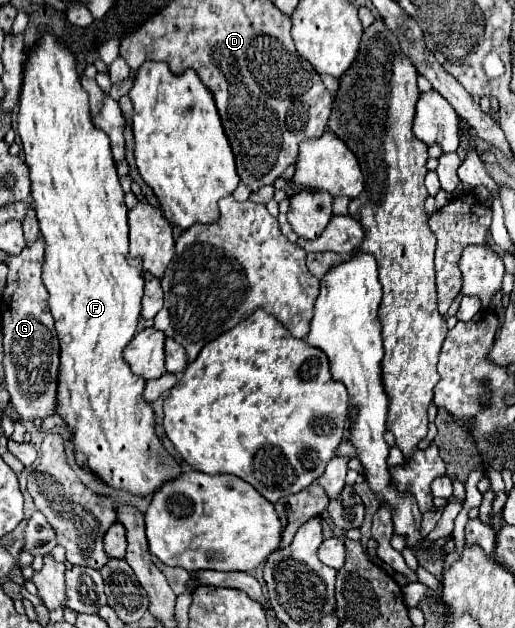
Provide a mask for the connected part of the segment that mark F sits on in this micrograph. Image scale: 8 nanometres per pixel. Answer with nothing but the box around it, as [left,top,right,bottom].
[17,33,183,497]

